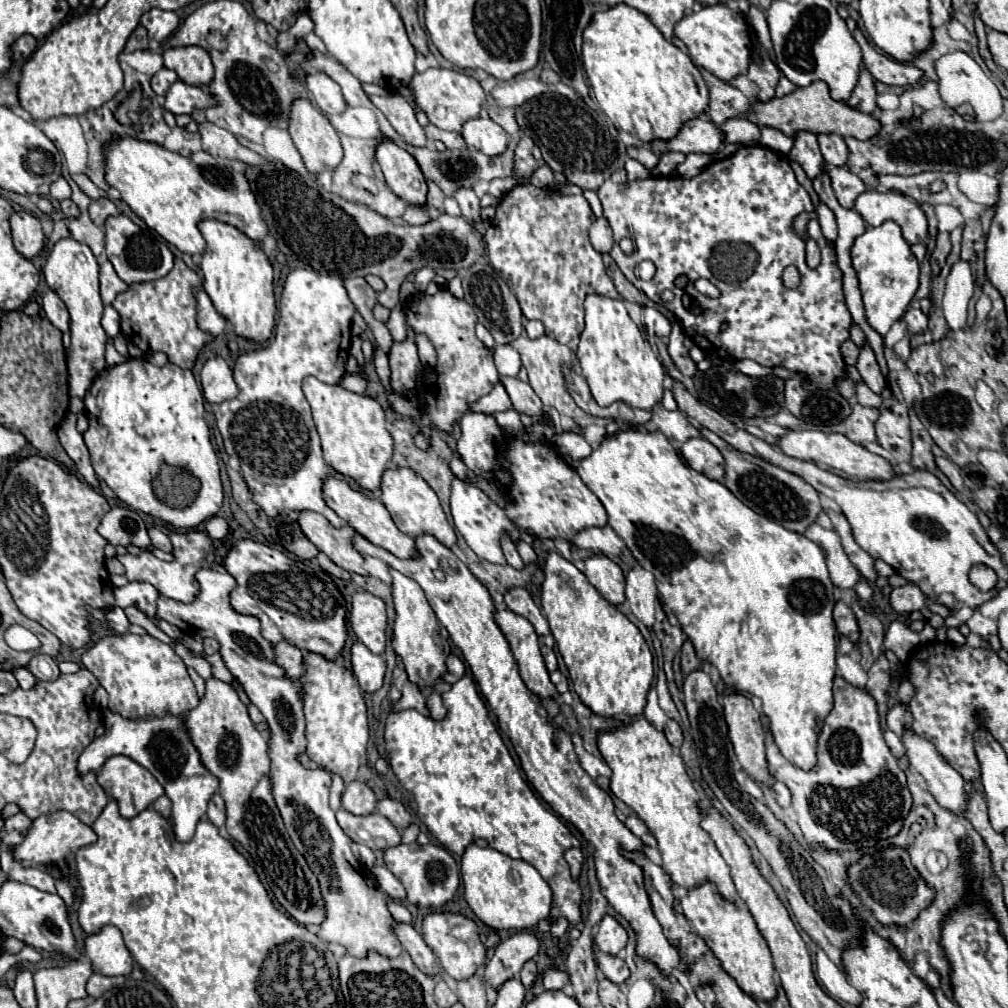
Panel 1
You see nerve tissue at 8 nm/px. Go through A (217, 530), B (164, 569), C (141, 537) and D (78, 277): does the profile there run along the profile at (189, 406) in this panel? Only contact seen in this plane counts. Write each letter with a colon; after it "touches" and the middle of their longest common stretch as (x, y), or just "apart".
A: touches (208, 519)
B: touches (184, 530)
C: touches (134, 510)
D: touches (93, 381)

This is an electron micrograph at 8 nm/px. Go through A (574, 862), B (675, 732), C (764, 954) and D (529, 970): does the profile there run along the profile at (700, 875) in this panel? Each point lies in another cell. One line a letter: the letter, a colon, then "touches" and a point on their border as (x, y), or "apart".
A: apart
B: touches (670, 743)
C: touches (718, 891)
D: apart

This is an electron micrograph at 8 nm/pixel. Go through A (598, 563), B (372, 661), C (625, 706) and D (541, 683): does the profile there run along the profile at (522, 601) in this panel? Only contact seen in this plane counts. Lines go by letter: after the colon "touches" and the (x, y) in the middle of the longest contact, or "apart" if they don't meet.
A: apart
B: apart
C: touches (548, 624)
D: touches (524, 618)

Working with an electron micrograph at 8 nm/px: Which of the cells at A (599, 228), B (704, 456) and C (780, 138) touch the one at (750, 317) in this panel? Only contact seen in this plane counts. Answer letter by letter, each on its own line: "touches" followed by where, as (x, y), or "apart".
A: touches (612, 231)
B: apart
C: touches (772, 150)

